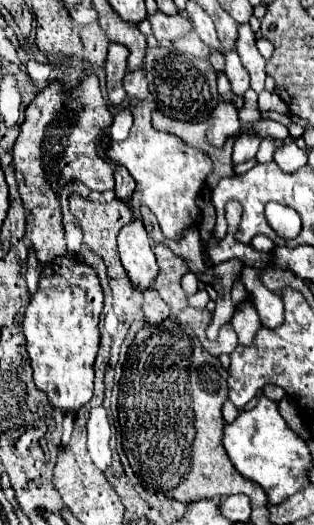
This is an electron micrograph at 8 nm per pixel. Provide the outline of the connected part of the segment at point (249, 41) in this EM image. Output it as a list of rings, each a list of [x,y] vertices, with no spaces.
[[[249,23],[239,25],[239,41],[237,41],[237,53],[241,57],[243,67],[249,71],[251,75],[251,89],[255,93],[261,93],[265,87],[265,59],[259,55],[257,47],[255,47],[255,35],[249,27]]]

